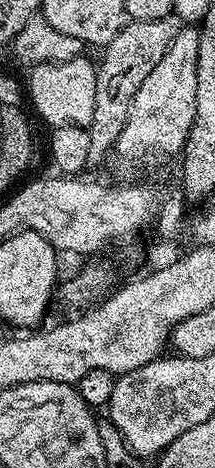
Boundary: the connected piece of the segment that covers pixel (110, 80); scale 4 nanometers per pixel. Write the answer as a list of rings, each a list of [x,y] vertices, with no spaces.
[[[177,16],[164,19],[152,19],[148,23],[130,21],[123,24],[120,32],[104,47],[106,53],[96,65],[96,107],[92,107],[92,123],[89,125],[88,162],[98,165],[113,150],[116,139],[120,139],[120,131],[124,131],[124,123],[128,123],[128,111],[132,107],[132,99],[136,91],[140,91],[140,83],[164,59],[164,55],[180,28]]]

